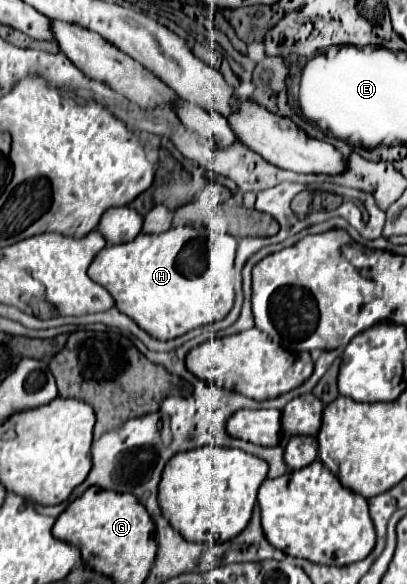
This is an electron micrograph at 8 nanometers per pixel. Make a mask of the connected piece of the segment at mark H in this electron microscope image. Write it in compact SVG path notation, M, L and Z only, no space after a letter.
M183 226L183 228L171 228L163 234L139 234L135 240L127 242L127 244L117 244L117 246L105 246L91 262L87 274L93 282L101 284L115 300L115 308L121 308L121 312L125 312L131 320L137 320L137 326L145 328L145 332L149 332L153 338L157 340L173 340L193 328L199 326L207 326L213 324L217 320L221 320L223 316L229 314L231 306L233 306L233 298L235 298L235 290L231 284L231 270L233 270L233 260L235 260L235 250L237 250L237 240L229 234L215 234L209 228L191 228L191 226Z

